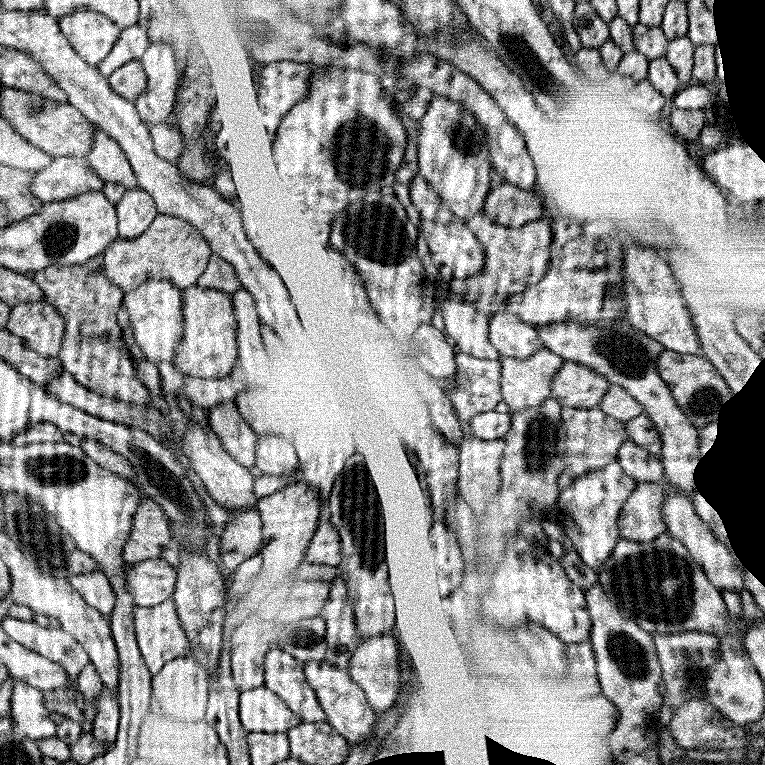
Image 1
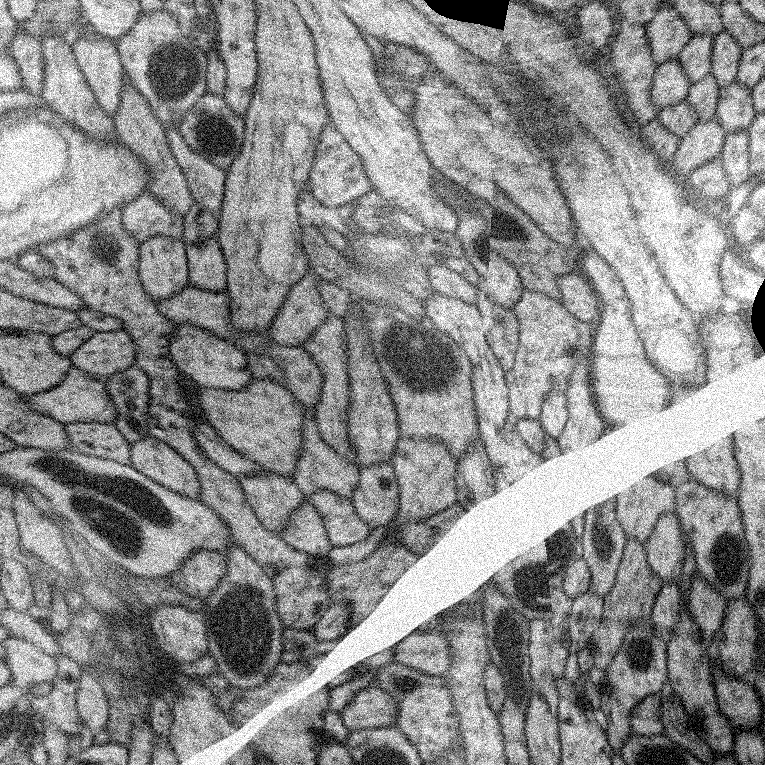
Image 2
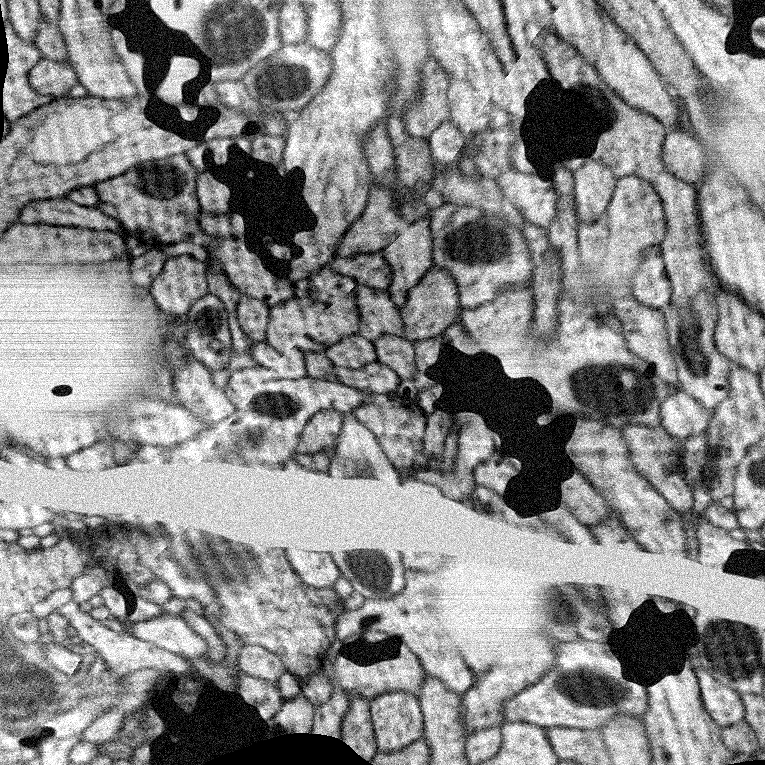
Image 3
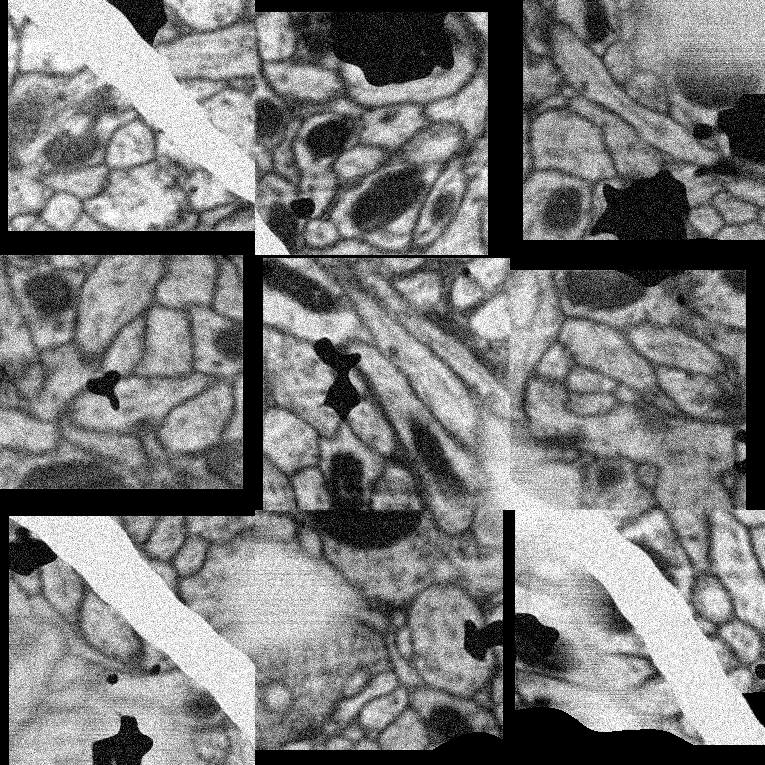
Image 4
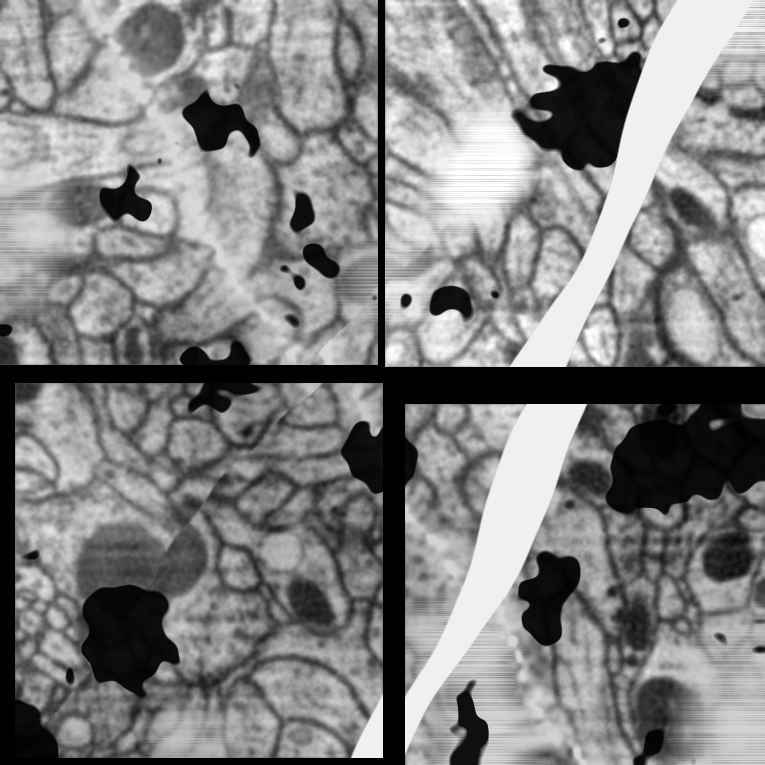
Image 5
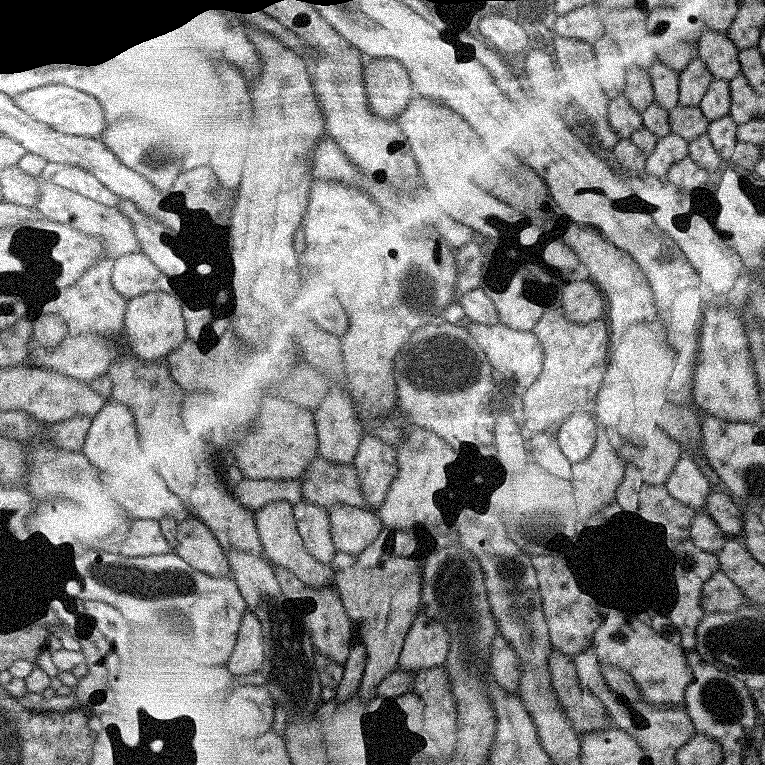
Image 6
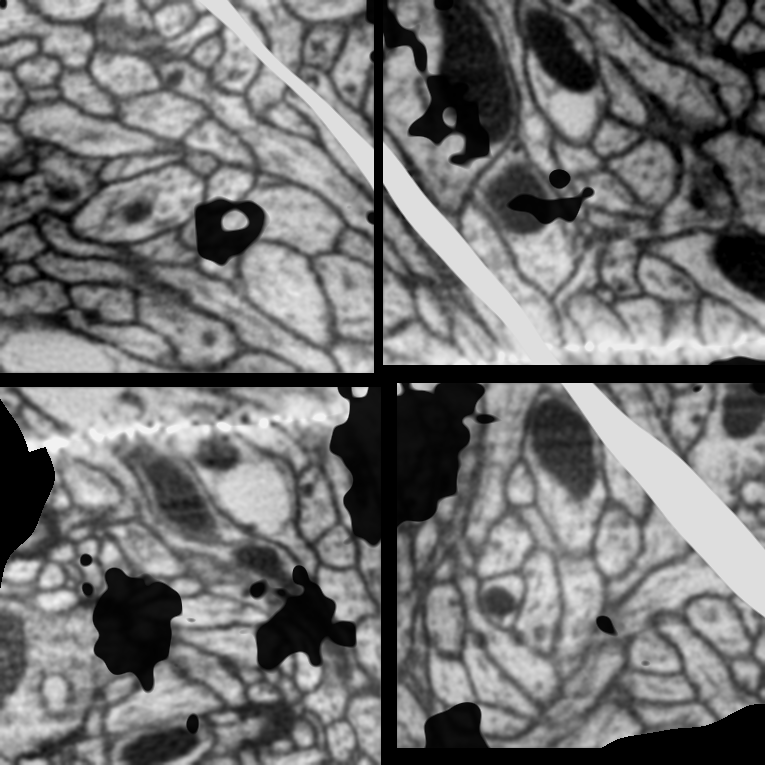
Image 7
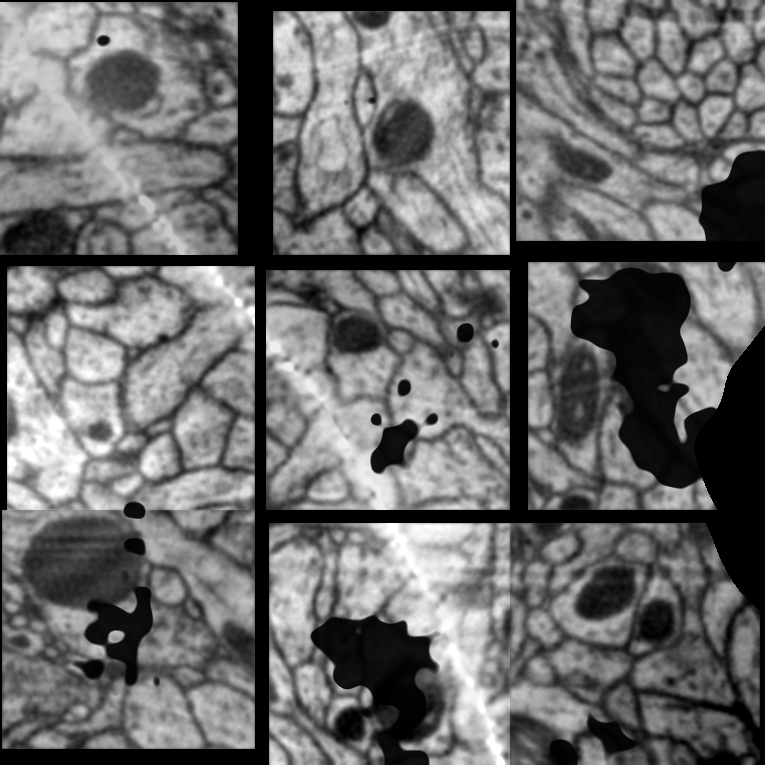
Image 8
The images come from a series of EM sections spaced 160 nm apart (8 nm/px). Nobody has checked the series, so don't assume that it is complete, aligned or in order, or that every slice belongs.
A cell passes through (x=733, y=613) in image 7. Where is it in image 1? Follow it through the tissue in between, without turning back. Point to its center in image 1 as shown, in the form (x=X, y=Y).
(x=549, y=654)

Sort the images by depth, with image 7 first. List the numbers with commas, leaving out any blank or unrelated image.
7, 1, 6, 2, 3, 5, 8, 4

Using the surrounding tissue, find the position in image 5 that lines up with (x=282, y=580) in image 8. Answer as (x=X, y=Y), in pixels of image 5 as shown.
(x=336, y=527)

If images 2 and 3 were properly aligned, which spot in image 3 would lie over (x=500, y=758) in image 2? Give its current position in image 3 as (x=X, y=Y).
(x=618, y=606)

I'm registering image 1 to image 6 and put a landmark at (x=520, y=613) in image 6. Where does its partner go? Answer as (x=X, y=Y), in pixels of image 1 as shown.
(x=441, y=491)

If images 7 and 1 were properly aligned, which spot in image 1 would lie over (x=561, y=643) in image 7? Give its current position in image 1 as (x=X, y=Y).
(x=368, y=676)

